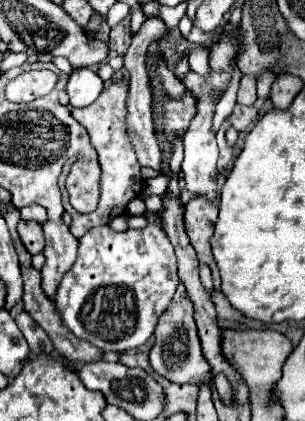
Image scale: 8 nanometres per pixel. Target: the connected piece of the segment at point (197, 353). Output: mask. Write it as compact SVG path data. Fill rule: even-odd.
M184 284L178 286L170 308L164 312L164 316L160 318L160 322L156 326L154 336L156 336L156 344L150 352L150 364L160 376L164 376L164 378L168 378L170 382L176 382L176 384L209 384L214 380L220 400L224 404L234 402L234 392L232 392L232 386L230 386L226 376L220 373L217 378L214 378L212 368L210 368L210 364L206 362L206 358L202 354L196 322L194 322L194 316L192 316L192 302L186 294Z

